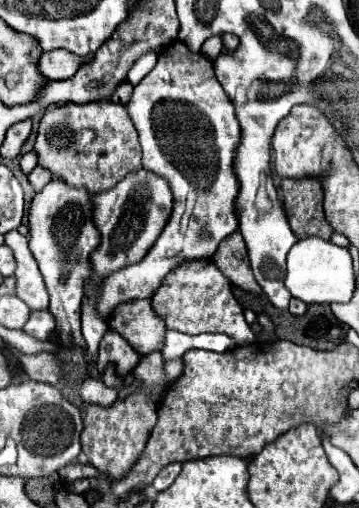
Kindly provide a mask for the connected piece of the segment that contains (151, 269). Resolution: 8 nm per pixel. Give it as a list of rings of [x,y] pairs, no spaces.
[[[174,42],[158,56],[156,66],[142,78],[142,82],[134,86],[126,110],[140,136],[142,168],[162,176],[168,182],[174,196],[174,206],[162,234],[148,250],[148,254],[138,264],[126,266],[110,274],[108,280],[104,280],[98,298],[98,312],[104,318],[108,318],[112,308],[120,302],[128,302],[134,298],[150,298],[160,286],[162,278],[180,262],[212,258],[218,244],[238,228],[238,220],[234,216],[234,198],[238,194],[238,182],[232,170],[232,160],[240,140],[240,126],[234,116],[234,104],[228,100],[220,82],[214,76],[212,62],[202,54],[192,54],[184,44]]]

